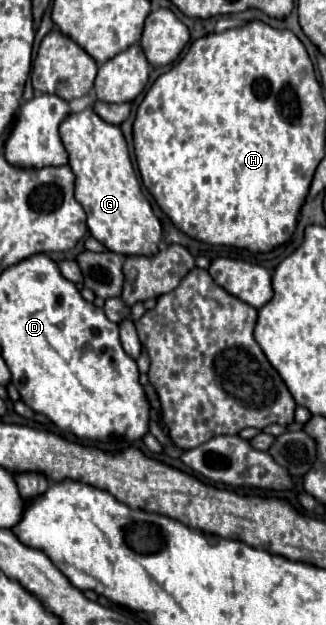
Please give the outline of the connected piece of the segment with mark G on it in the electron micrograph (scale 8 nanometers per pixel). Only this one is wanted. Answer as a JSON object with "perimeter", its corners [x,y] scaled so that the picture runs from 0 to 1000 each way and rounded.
{"perimeter":[[[270,170],[252,179],[209,182],[209,189],[184,198],[184,221],[215,246],[209,266],[233,282],[227,310],[245,330],[264,336],[276,374],[331,400],[387,410],[460,410],[485,403],[497,362],[466,339],[460,323],[436,314],[368,202],[331,198],[282,176],[282,170]]]}

